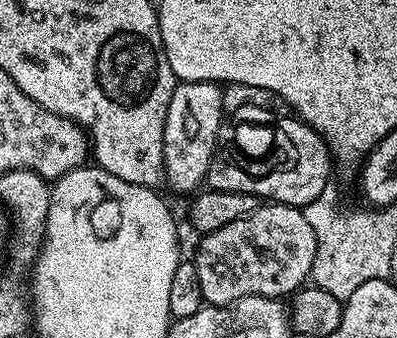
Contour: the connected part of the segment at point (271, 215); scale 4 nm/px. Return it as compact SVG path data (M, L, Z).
M262 202L252 214L220 226L220 230L205 233L198 244L198 253L192 256L196 275L200 278L202 299L210 306L233 306L249 296L286 298L311 279L310 271L316 258L316 230L304 218L301 208L287 204Z

